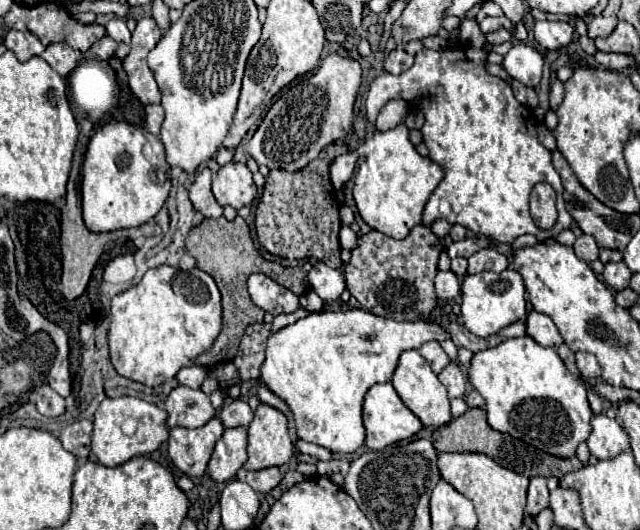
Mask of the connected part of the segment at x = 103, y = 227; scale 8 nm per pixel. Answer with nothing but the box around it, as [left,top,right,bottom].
[82,122,170,232]

